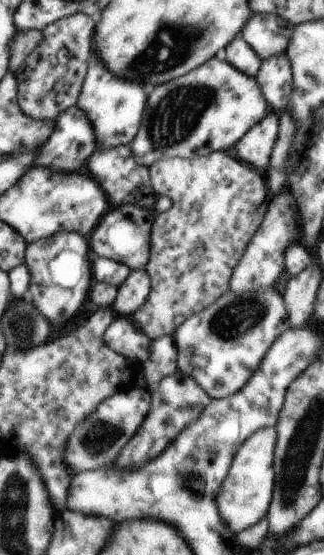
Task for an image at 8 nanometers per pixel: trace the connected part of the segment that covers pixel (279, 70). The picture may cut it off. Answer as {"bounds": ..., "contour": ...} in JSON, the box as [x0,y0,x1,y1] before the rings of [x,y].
{"bounds":[255,54,293,112],"contour":[[[278,54],[265,59],[255,76],[269,110],[274,112],[285,110],[293,92],[291,64],[285,56],[286,54]]]}

